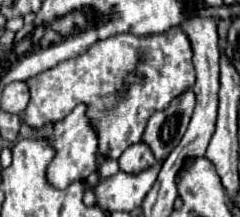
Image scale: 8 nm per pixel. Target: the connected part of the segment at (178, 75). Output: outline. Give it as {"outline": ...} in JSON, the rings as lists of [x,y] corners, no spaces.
{"outline":[[[173,27],[161,35],[149,35],[143,39],[129,33],[97,41],[83,55],[61,61],[59,65],[47,69],[47,73],[37,73],[35,77],[31,77],[31,81],[25,81],[31,89],[31,101],[23,113],[23,123],[33,129],[41,129],[45,123],[55,123],[47,119],[45,111],[69,113],[75,105],[83,103],[87,105],[87,117],[91,117],[91,125],[95,125],[95,133],[99,137],[99,155],[119,159],[119,155],[127,147],[141,141],[143,129],[155,111],[165,109],[171,99],[195,85],[195,69],[191,57],[191,45],[181,27]]]}

